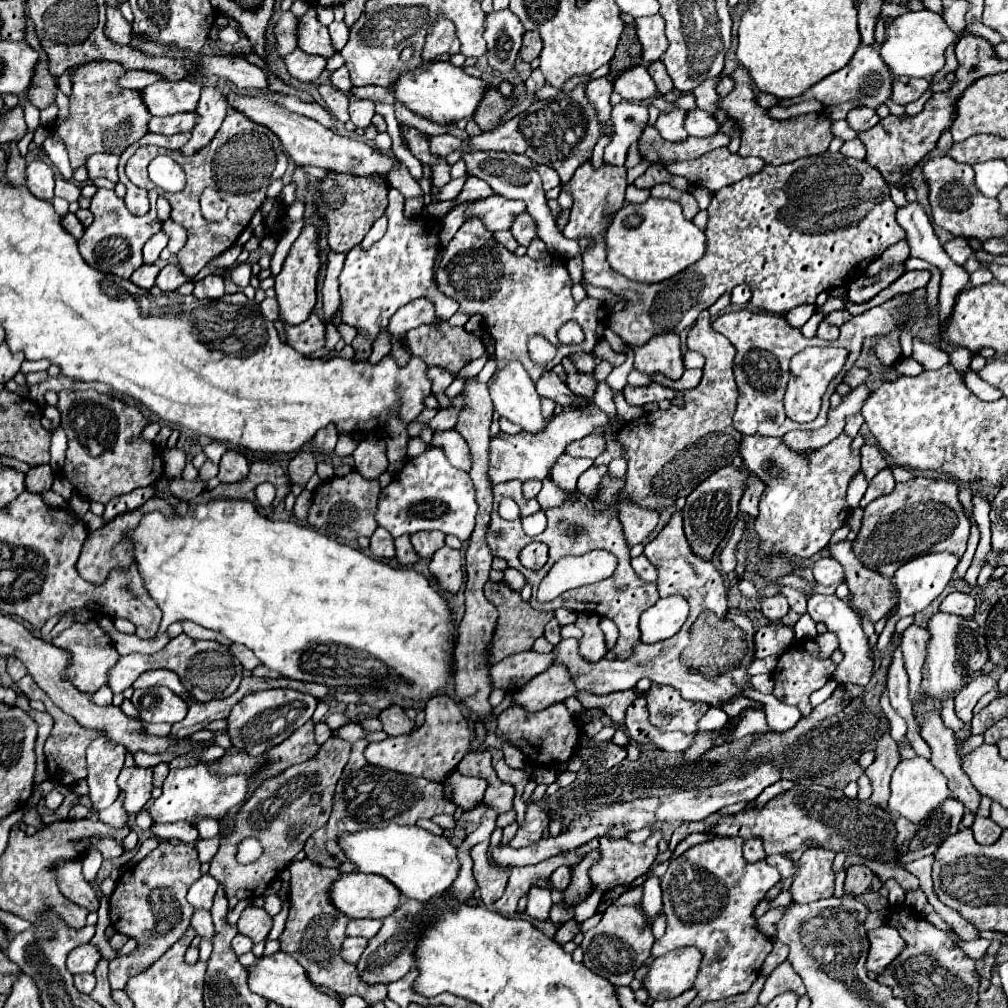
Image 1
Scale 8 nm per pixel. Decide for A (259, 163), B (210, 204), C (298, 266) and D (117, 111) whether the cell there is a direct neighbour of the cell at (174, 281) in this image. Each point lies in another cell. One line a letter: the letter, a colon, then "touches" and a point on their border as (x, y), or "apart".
A: touches (182, 272)
B: apart
C: apart
D: apart

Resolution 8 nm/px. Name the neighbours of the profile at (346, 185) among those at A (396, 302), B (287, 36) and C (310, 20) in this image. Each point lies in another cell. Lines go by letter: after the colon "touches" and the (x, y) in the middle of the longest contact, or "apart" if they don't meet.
A: touches (387, 201)
B: apart
C: apart

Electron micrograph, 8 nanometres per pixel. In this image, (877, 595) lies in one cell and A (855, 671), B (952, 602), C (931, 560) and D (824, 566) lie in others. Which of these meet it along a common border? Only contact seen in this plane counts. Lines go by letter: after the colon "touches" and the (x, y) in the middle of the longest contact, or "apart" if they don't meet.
A: touches (854, 611)
B: apart
C: touches (897, 591)
D: touches (841, 566)

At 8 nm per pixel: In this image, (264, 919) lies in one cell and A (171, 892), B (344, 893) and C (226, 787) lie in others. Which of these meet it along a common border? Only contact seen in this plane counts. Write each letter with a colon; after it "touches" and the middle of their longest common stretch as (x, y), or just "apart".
A: apart
B: apart
C: apart

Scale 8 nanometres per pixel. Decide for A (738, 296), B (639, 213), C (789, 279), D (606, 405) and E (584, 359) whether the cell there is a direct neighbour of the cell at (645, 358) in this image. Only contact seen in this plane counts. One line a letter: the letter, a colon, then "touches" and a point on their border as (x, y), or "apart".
A: apart
B: apart
C: touches (655, 335)
D: apart
E: apart

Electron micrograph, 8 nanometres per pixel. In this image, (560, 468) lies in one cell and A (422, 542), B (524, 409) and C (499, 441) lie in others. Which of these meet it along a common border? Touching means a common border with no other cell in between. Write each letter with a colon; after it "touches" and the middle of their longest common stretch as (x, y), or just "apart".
A: apart
B: apart
C: touches (554, 462)

